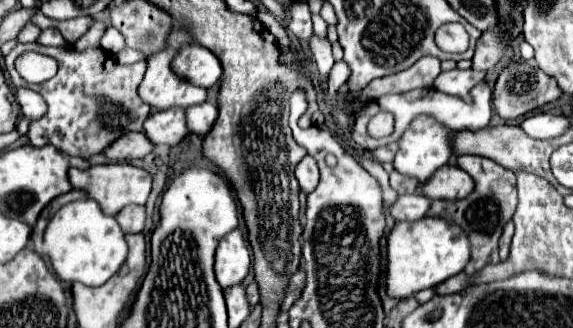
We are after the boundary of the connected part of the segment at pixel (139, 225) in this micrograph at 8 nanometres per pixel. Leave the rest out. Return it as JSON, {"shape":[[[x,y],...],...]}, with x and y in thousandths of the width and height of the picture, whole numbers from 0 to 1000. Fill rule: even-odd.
{"shape":[[[223,628],[223,634],[209,640],[209,652],[202,652],[202,671],[220,713],[248,707],[251,677],[255,677],[255,634],[251,628]]]}

